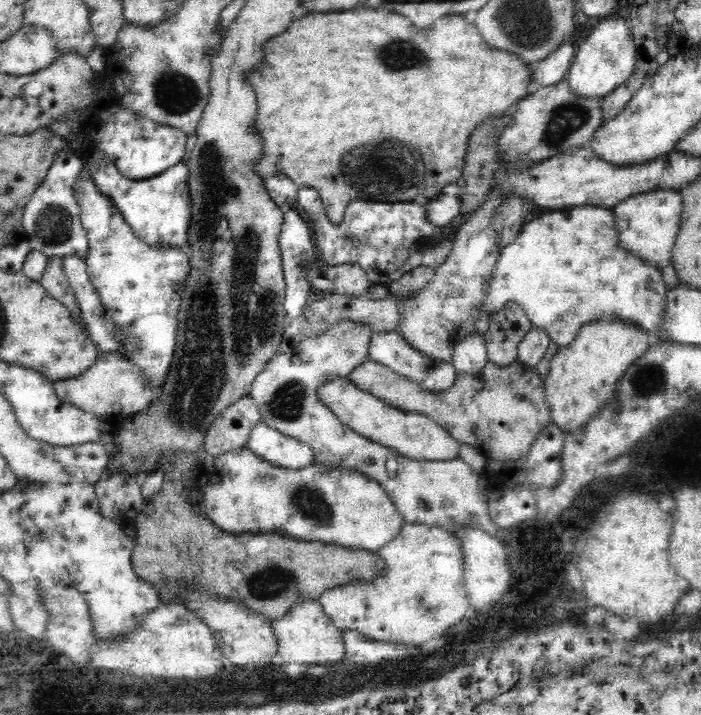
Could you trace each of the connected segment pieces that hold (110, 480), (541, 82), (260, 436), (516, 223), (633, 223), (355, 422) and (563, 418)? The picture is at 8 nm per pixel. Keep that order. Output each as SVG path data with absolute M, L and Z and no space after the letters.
M112 473L112 476L103 476L94 486L100 515L119 524L134 539L136 517L147 503L137 479L130 473Z
M561 44L555 48L544 60L532 65L528 92L533 93L539 88L556 84L566 76L574 58L574 46Z
M260 421L249 434L248 449L276 467L301 469L313 463L312 448Z
M516 196L493 210L491 227L497 234L498 246L508 246L518 236L524 226L524 218L532 212L534 206Z
M654 189L647 193L632 195L620 201L614 208L618 245L630 251L632 255L644 259L644 263L660 269L671 262L671 252L675 245L682 212L680 191L672 189Z
M348 376L326 381L319 386L317 393L319 400L340 419L341 424L392 451L398 451L402 456L429 461L458 458L461 444L444 427L426 415L406 412L384 403L373 394L358 388Z
M598 319L586 323L580 328L578 336L565 347L560 347L550 362L549 373L543 382L544 396L550 420L564 432L574 432L583 427L600 409L615 398L615 388L625 370L647 351L652 343L652 336L636 323L628 323L622 319Z

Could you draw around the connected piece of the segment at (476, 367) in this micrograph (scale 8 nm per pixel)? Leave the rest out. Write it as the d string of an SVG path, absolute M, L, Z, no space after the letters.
M472 333L454 347L451 363L457 373L476 374L488 360L485 338L482 334Z

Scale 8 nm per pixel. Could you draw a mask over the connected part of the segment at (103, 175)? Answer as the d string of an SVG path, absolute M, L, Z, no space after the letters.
M87 154L84 165L90 171L90 177L104 193L110 197L110 202L116 204L120 213L124 215L126 223L132 227L134 234L150 246L181 247L187 244L187 232L190 226L190 201L188 186L189 170L186 161L173 164L170 168L144 180L132 180L122 176L119 170L109 161L94 160L96 154Z

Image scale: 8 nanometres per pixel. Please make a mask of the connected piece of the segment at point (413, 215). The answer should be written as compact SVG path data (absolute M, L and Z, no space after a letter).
M299 188L295 201L308 213L312 222L318 256L324 258L328 266L359 264L371 285L388 286L422 265L438 268L454 246L456 232L447 234L443 232L445 227L430 224L425 218L422 200L393 203L352 200L352 204L345 208L346 216L340 220L340 224L332 224L328 220L316 190Z

